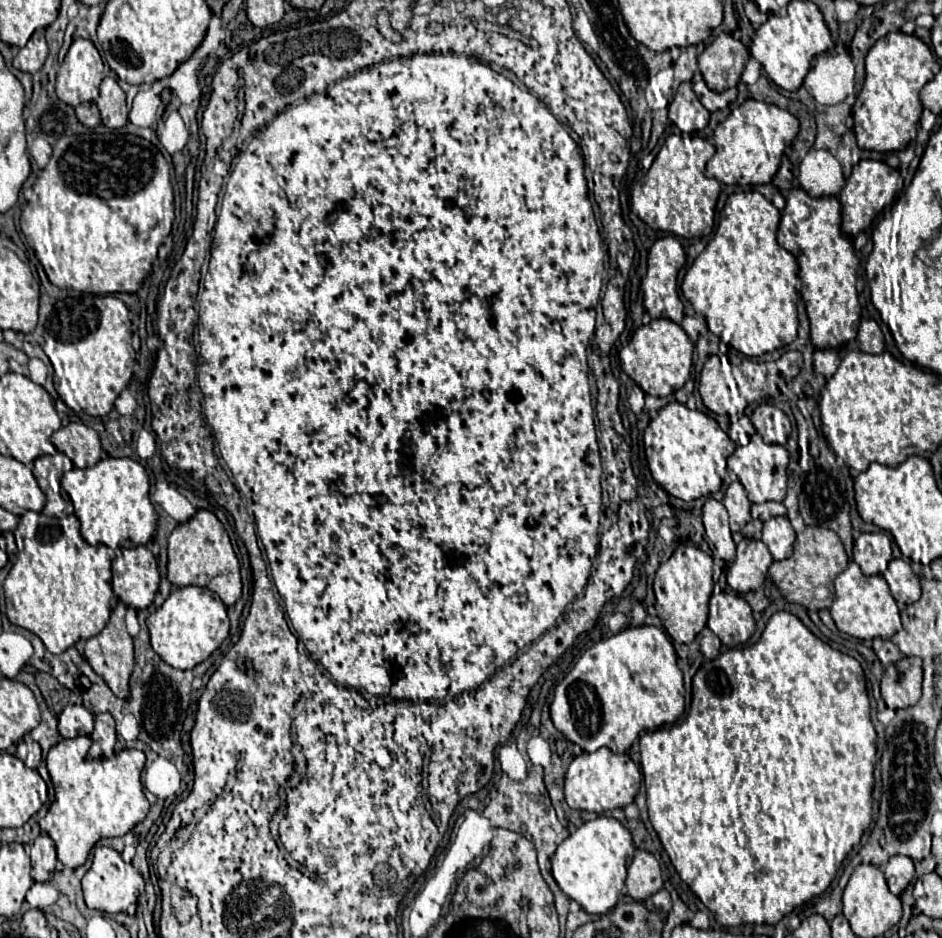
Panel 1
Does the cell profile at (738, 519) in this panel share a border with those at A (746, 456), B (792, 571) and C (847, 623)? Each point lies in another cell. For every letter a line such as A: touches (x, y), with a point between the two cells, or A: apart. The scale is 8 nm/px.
A: touches (743, 489)
B: apart
C: apart

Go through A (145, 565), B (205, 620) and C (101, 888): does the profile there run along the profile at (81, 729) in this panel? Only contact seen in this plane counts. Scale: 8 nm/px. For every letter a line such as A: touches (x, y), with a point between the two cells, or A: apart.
A: apart
B: apart
C: apart

